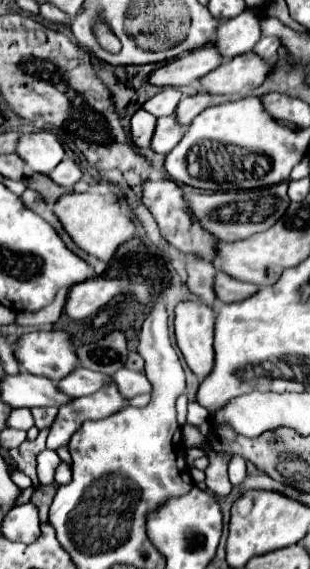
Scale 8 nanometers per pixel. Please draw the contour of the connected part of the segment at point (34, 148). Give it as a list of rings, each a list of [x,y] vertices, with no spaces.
[[[34,131],[20,135],[16,153],[36,173],[50,173],[64,157],[62,145],[50,131]]]

